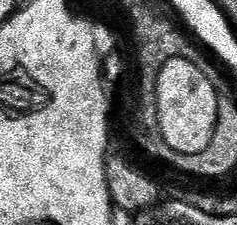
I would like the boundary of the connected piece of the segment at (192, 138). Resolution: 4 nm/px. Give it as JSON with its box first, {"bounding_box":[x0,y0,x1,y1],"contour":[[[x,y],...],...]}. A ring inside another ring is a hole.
{"bounding_box":[156,58,221,155],"contour":[[[175,58],[169,59],[164,62],[163,68],[159,70],[159,75],[156,78],[156,93],[157,93],[157,106],[160,113],[160,127],[165,142],[168,143],[169,149],[173,149],[177,154],[183,155],[200,155],[205,149],[209,149],[209,141],[213,141],[213,133],[215,132],[215,126],[219,124],[219,100],[221,98],[220,92],[217,90],[217,84],[212,79],[211,75],[206,75],[193,61]]]}

